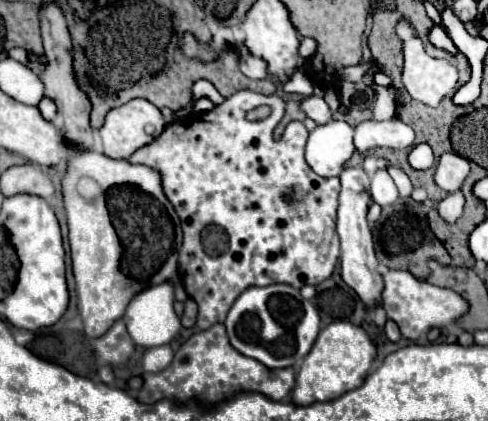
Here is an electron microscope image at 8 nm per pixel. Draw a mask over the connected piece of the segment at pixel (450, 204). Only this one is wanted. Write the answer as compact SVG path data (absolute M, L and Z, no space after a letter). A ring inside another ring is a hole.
M452 194L452 198L444 198L438 203L439 215L446 222L456 222L456 218L460 218L461 208L464 206L465 198L460 198L460 194Z

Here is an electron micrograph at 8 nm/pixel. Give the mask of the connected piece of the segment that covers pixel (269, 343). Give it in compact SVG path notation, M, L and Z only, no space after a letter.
M270 284L264 288L248 288L232 304L226 330L230 344L268 368L288 368L294 364L296 348L300 348L300 362L312 350L320 332L320 316L316 306L302 298L300 292L288 284Z

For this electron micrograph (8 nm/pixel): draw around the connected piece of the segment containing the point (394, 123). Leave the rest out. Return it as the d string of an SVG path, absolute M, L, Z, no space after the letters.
M386 120L386 122L362 122L356 126L356 148L360 152L368 152L378 146L388 148L408 148L414 144L414 130L402 120Z

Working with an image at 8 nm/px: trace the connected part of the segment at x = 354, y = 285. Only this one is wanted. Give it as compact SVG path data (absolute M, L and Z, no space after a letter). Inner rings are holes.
M344 168L340 174L340 204L338 204L338 236L340 236L340 260L342 260L342 280L362 298L366 308L382 304L382 276L376 272L376 256L374 256L374 242L372 232L366 222L366 212L372 204L370 196L370 178L368 174L356 168Z

